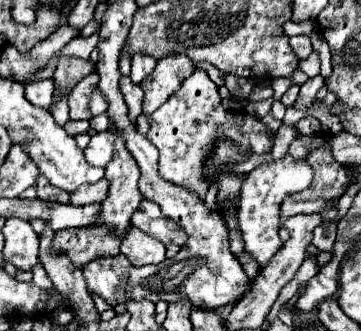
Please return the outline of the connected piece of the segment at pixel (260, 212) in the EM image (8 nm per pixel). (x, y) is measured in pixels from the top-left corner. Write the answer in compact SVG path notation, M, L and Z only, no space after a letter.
M286 153L280 161L270 161L248 173L248 179L244 181L242 193L240 193L238 221L240 221L242 239L246 243L246 251L258 261L260 269L264 269L272 261L276 251L280 251L282 247L282 239L278 237L280 203L284 201L286 195L304 191L312 183L312 179L314 179L314 171L312 167L308 167L306 159L292 161L290 153Z

